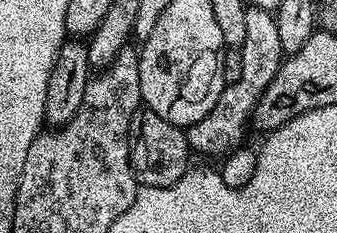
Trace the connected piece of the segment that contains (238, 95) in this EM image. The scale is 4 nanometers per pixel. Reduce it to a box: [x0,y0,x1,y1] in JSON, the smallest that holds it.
[187,59,281,159]

